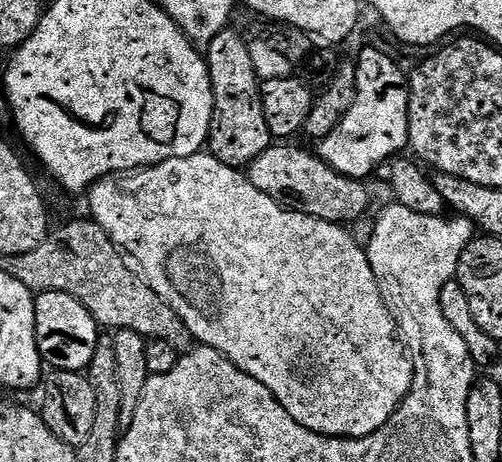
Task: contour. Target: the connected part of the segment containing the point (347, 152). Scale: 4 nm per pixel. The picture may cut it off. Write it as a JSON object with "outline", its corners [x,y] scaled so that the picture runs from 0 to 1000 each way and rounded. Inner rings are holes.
{"outline":[[[731,104],[705,132],[711,212],[695,229],[695,247],[679,255],[679,273],[645,303],[633,305],[631,335],[649,355],[705,390],[729,392],[745,364],[769,357],[815,314],[815,188],[795,139],[755,104]]]}

